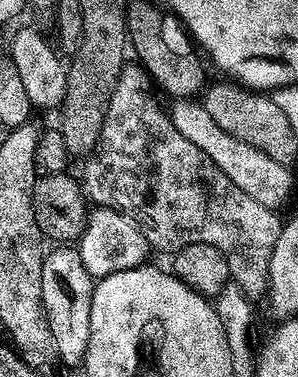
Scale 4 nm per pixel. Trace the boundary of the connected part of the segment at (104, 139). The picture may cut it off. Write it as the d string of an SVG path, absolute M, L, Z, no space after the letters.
M132 64L122 65L107 103L97 145L84 158L83 188L86 198L94 206L117 209L123 216L132 219L154 250L176 251L192 241L219 247L219 251L223 251L223 259L227 259L232 284L238 285L250 299L264 298L269 292L269 268L275 243L281 234L282 218L277 218L274 210L257 203L246 191L240 190L203 150L175 127L170 110L160 101L162 98L153 78L140 64Z

